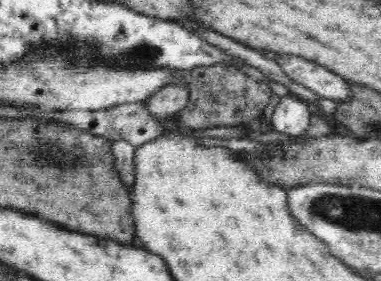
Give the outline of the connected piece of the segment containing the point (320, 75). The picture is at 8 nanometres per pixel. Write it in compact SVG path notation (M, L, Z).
M278 54L276 61L295 83L337 103L351 98L350 82L319 63L292 54Z

